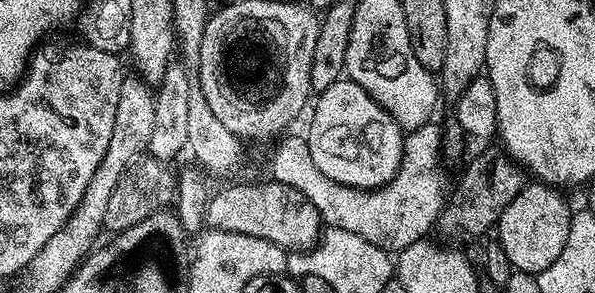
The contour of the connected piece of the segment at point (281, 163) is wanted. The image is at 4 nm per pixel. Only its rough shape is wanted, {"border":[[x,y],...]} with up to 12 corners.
{"border":[[444,131],[403,138],[385,187],[326,177],[288,136],[273,178],[300,189],[323,224],[397,253],[435,230],[448,199]]}

